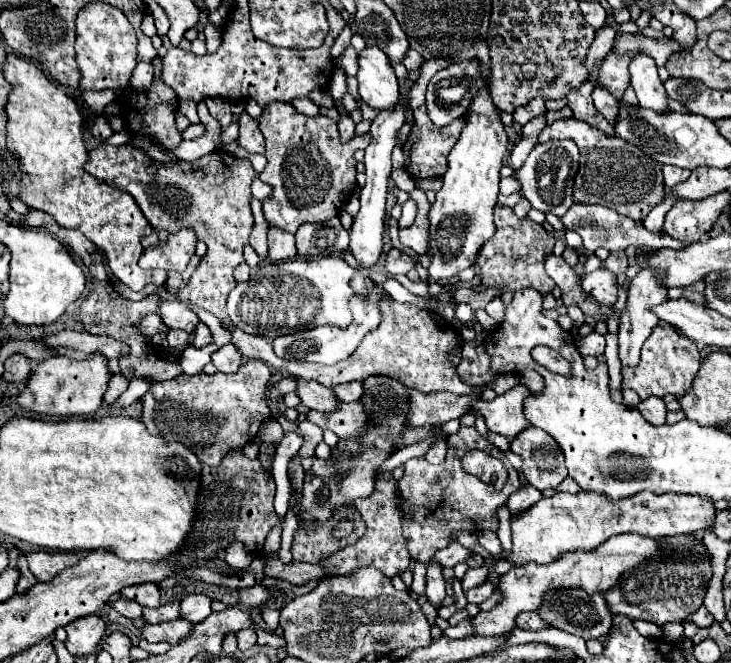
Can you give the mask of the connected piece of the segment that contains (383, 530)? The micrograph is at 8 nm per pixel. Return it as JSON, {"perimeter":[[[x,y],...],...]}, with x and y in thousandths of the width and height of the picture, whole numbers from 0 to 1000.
{"perimeter":[[[518,713],[516,716],[516,732],[513,741],[502,750],[486,759],[488,771],[502,789],[499,807],[486,819],[475,822],[472,828],[450,837],[439,852],[447,858],[450,867],[475,867],[486,858],[494,855],[513,855],[529,870],[543,867],[546,861],[560,855],[560,831],[554,822],[554,813],[549,807],[549,789],[551,789],[551,774],[543,768],[543,722],[535,713]]]}

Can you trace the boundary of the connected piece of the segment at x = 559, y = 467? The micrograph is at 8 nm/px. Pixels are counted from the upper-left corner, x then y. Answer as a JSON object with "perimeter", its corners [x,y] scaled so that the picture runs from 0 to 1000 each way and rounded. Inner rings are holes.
{"perimeter":[[[721,644],[713,656],[707,656],[699,665],[699,680],[715,692],[715,716],[718,716],[721,729],[737,741],[746,741],[751,735],[759,738],[776,719],[776,704],[773,704],[773,692],[770,692],[767,677],[756,665],[756,659],[751,659],[751,653],[746,653],[743,647]]]}

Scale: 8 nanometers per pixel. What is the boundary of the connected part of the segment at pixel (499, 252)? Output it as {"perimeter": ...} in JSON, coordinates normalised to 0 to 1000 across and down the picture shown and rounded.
{"perimeter":[[[677,312],[677,354],[661,370],[653,403],[658,406],[658,424],[663,430],[691,430],[691,439],[707,439],[707,436],[735,436],[740,445],[754,442],[759,433],[756,421],[746,412],[746,388],[756,382],[759,357],[748,351],[737,336],[729,336],[724,327],[710,330],[699,318],[699,312]]]}

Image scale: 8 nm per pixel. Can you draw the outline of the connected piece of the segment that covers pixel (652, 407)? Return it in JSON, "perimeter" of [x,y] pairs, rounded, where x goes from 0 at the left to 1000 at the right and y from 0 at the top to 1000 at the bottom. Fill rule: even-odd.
{"perimeter":[[[888,599],[888,602],[877,605],[877,608],[871,611],[871,620],[874,620],[888,638],[893,638],[893,641],[907,641],[907,638],[910,638],[910,623],[912,623],[912,617],[910,617],[907,602],[902,602],[902,599]]]}

